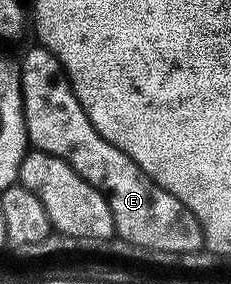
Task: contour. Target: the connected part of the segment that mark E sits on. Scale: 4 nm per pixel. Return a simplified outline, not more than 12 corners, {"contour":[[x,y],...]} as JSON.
{"contour":[[53,53],[20,57],[25,135],[146,253],[202,251],[195,214],[91,126]]}

